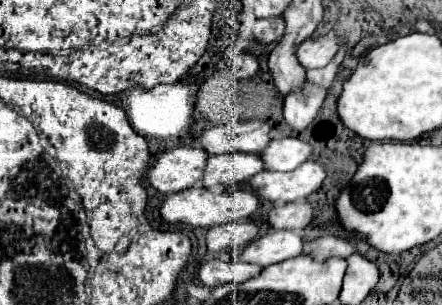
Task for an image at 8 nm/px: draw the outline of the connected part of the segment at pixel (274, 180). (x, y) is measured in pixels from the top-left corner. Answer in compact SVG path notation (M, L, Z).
M306 161L290 173L262 171L250 179L250 185L258 197L272 203L304 201L310 193L318 191L326 179L326 169L316 161Z

